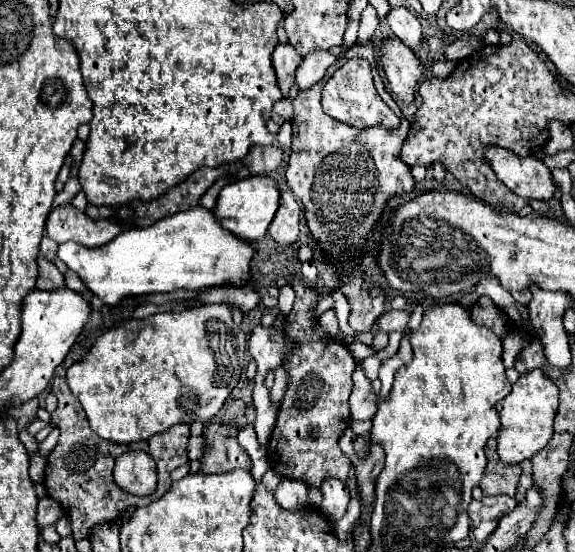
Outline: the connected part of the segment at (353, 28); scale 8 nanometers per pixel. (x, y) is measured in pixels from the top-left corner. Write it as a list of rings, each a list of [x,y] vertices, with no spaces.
[[[349,21],[344,33],[344,46],[346,48],[350,48],[356,43],[359,25],[359,21]]]

